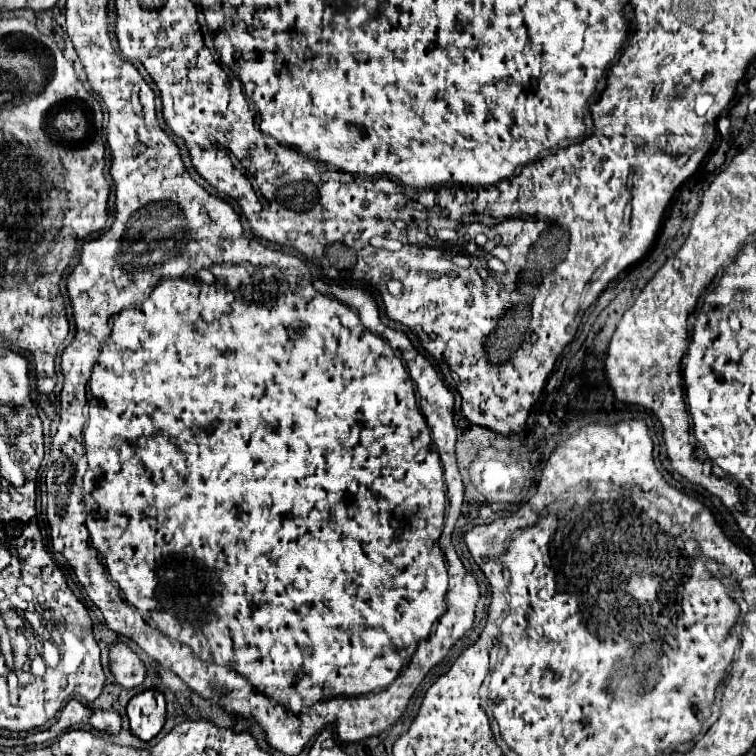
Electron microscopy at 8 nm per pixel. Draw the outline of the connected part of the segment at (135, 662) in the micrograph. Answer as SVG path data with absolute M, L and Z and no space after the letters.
M117 643L117 645L111 647L111 651L109 651L109 669L115 675L115 681L123 689L135 689L147 677L145 663L139 659L137 653L133 653L123 643Z

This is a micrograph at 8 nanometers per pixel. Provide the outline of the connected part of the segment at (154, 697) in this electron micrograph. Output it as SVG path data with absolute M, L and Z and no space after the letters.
M159 691L135 695L127 705L131 733L141 741L151 741L165 723L165 697Z

